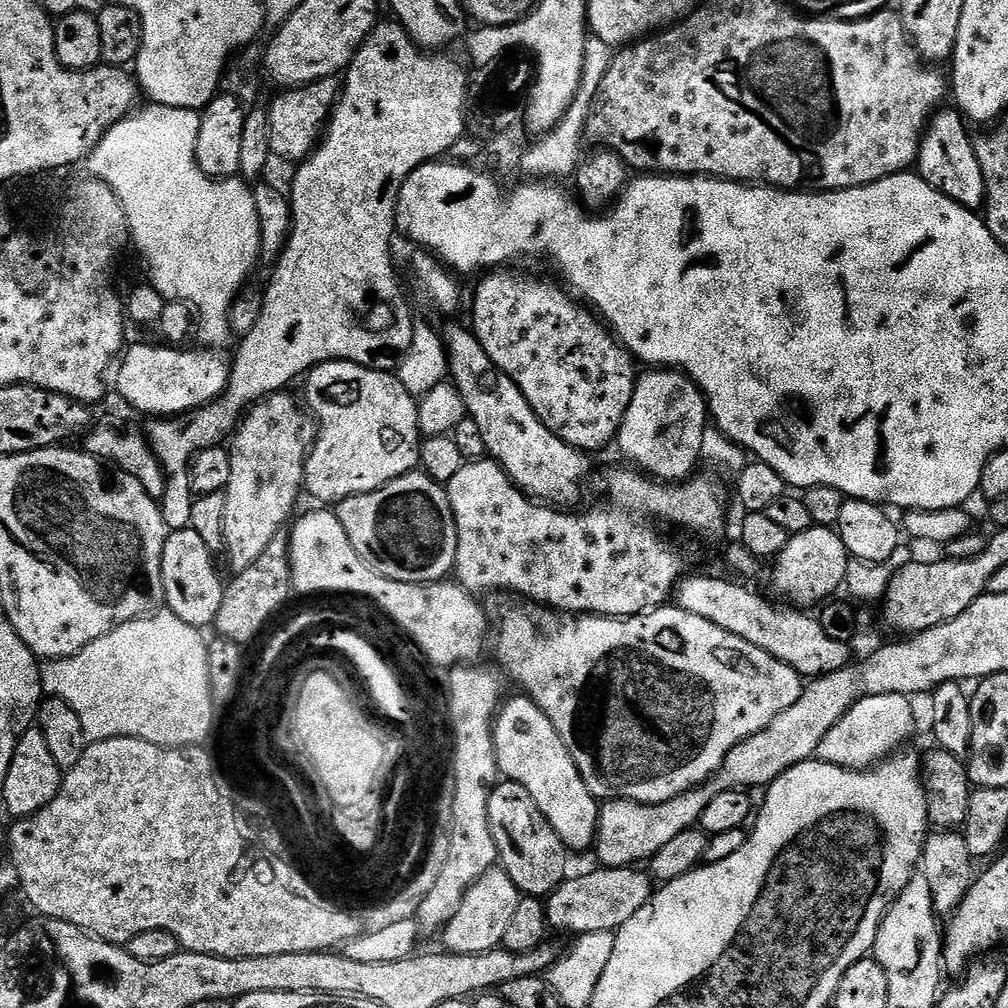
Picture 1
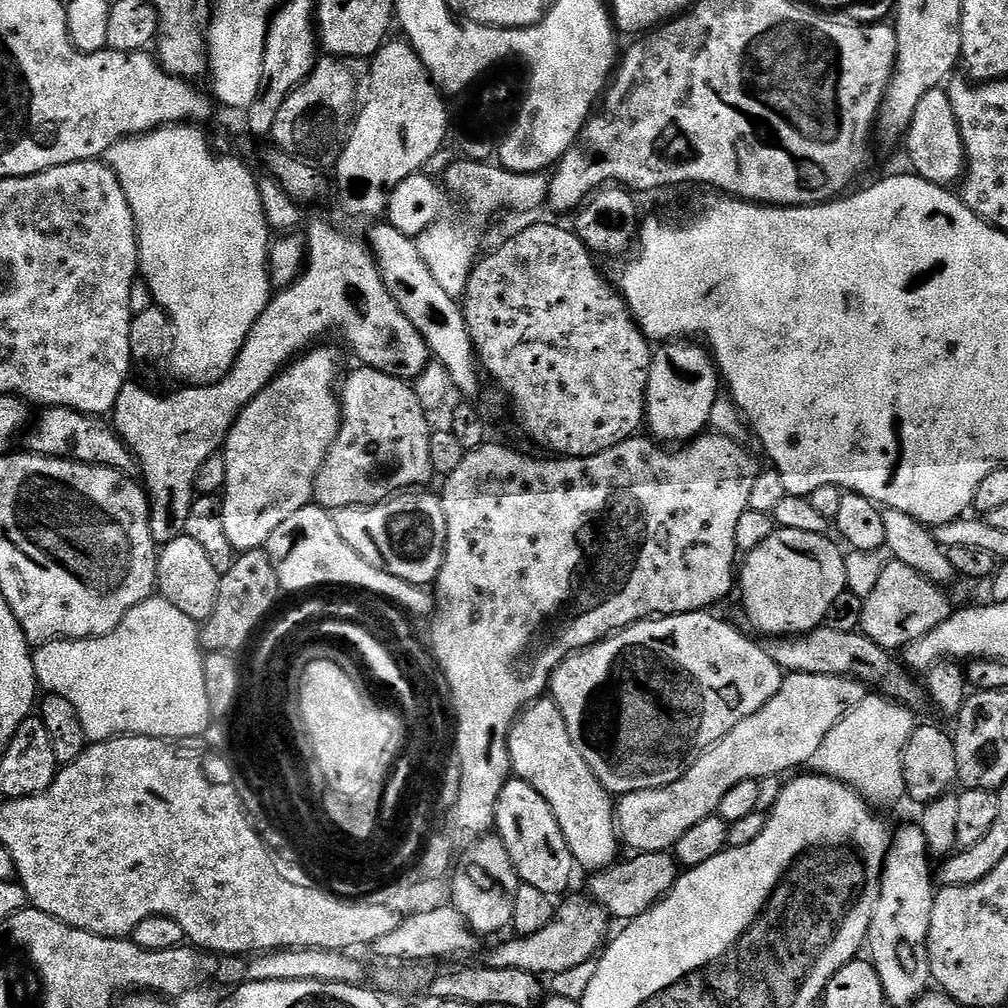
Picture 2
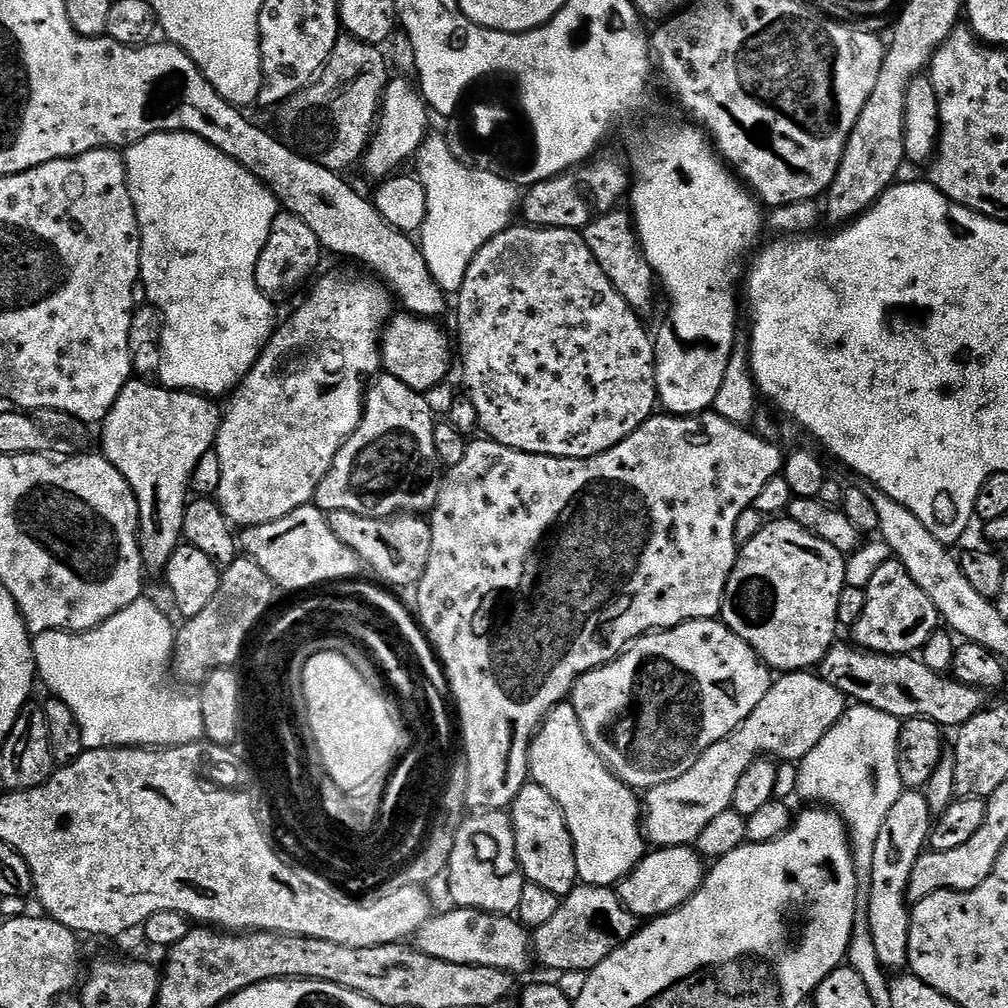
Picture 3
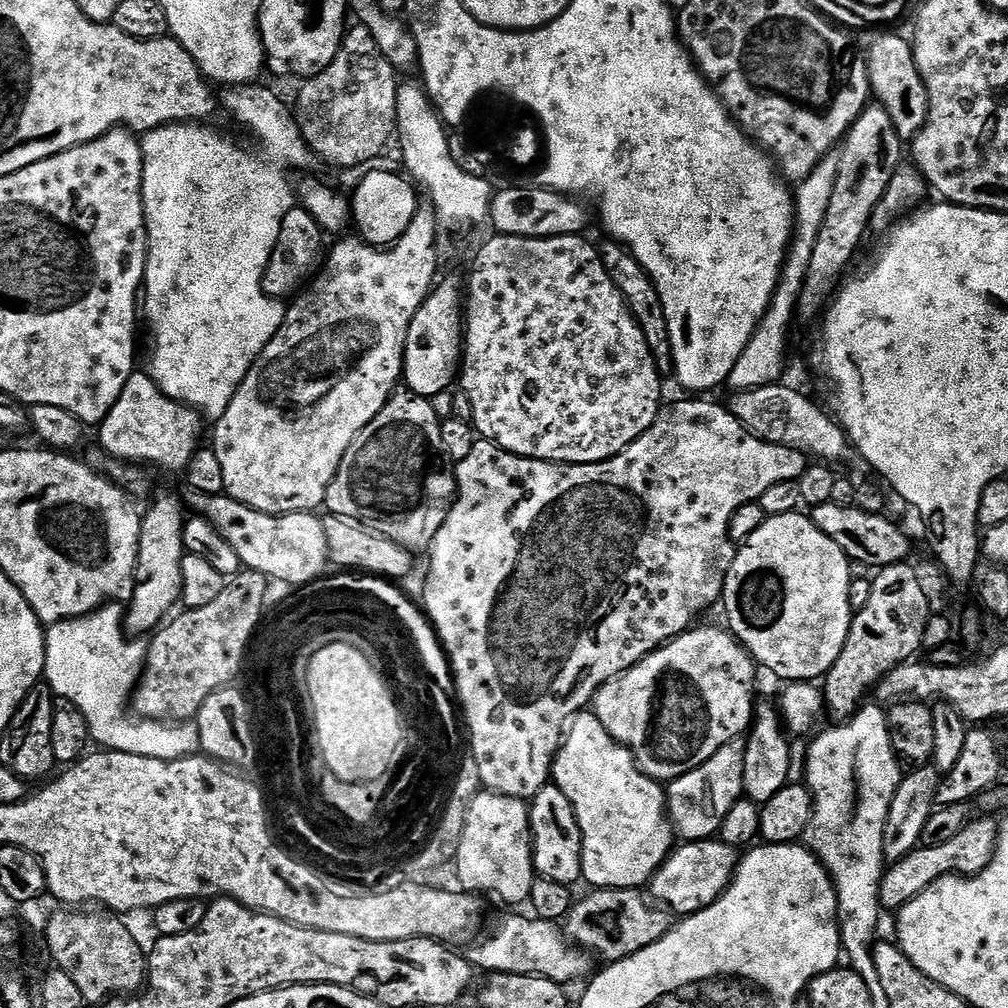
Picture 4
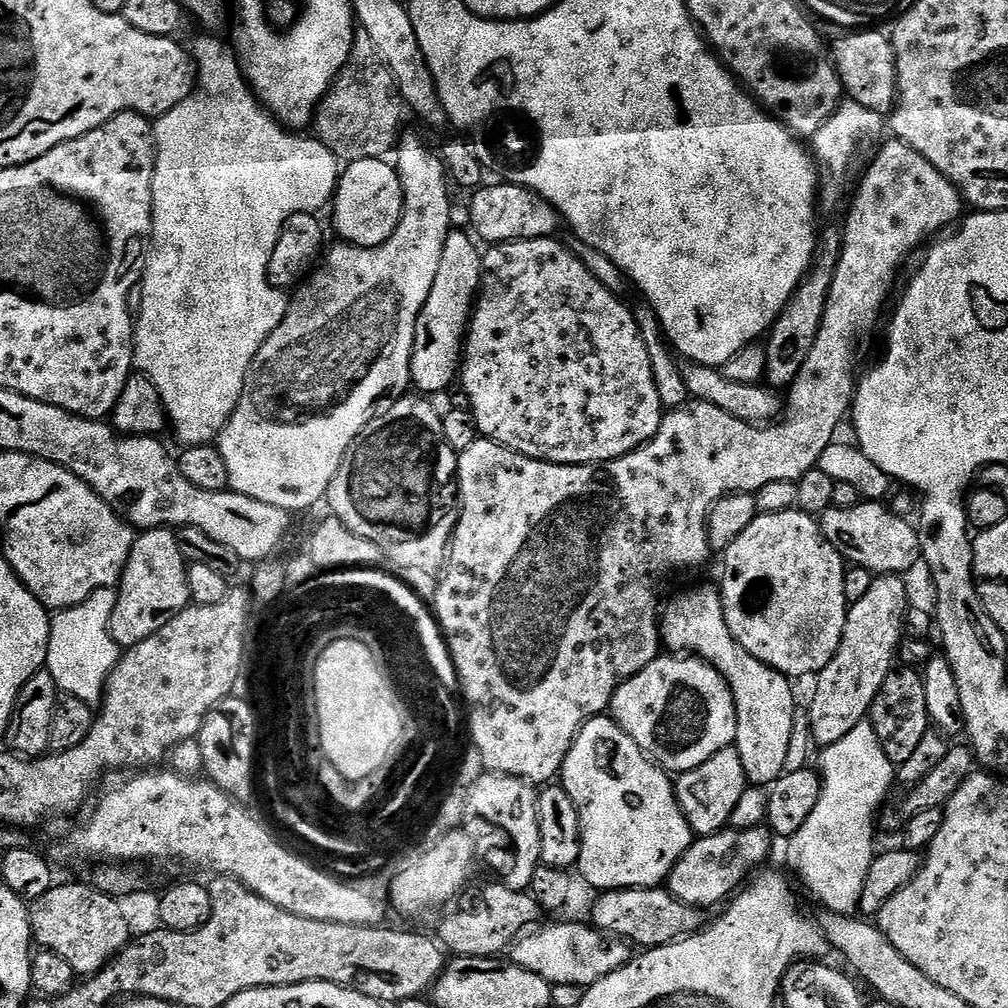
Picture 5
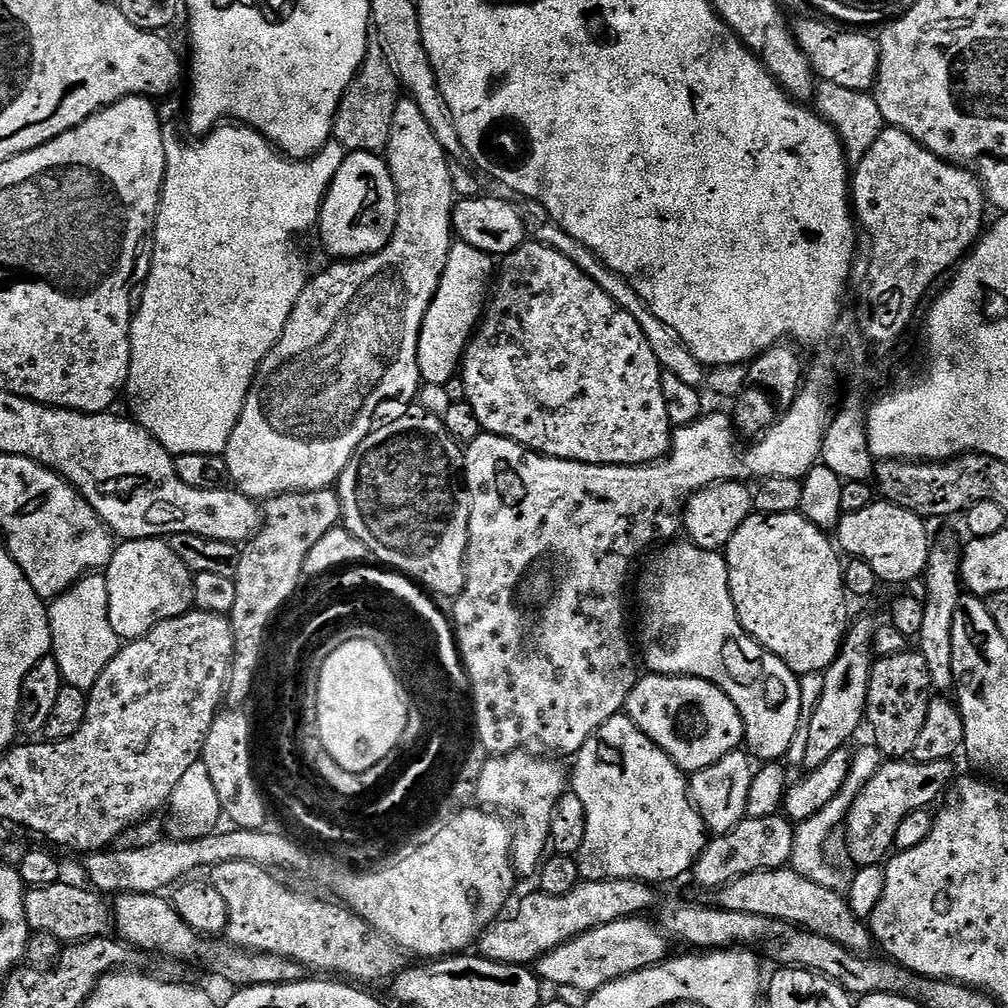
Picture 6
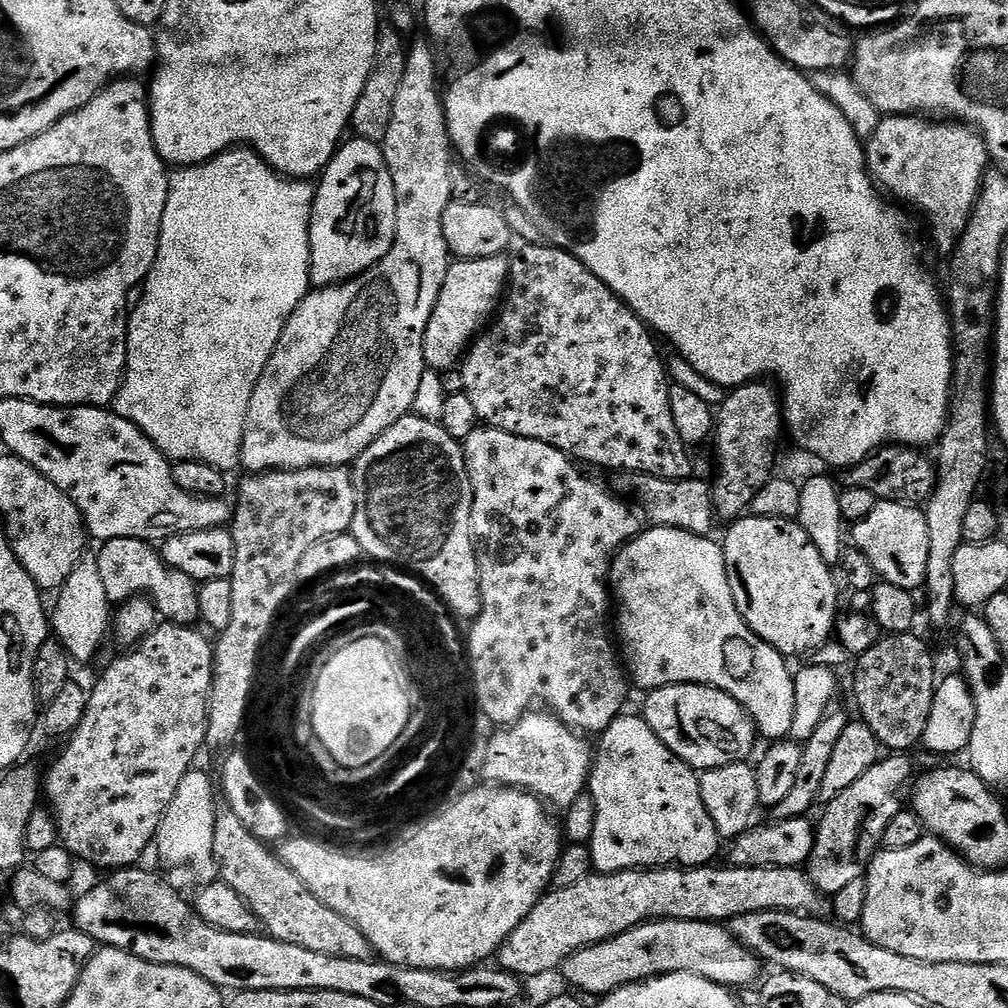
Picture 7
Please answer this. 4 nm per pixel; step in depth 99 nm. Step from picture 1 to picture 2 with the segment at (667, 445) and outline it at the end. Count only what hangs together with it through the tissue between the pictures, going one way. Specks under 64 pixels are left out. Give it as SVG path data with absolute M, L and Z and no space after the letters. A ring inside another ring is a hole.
M688 338L661 343L652 354L644 403L644 419L651 439L668 446L696 439L708 428L710 409L721 396L720 373L707 347Z

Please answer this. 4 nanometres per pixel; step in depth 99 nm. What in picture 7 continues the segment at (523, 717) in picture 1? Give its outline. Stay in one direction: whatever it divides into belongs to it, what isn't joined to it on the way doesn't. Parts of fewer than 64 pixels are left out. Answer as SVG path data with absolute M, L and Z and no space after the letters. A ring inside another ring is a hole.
M621 714L605 732L599 733L600 745L595 745L592 775L588 777L587 795L596 807L594 834L590 841L592 866L597 873L631 872L649 868L698 868L713 863L722 838L702 802L700 777L682 758L668 749L666 742L650 730L643 715Z

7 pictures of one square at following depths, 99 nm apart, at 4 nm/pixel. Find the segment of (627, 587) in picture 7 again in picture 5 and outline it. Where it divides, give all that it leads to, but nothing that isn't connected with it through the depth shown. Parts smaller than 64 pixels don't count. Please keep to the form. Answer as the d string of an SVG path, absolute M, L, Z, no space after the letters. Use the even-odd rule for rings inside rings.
M704 584L701 588L688 588L681 596L672 600L672 605L662 612L660 635L663 643L668 644L673 653L695 654L699 659L707 660L724 675L730 686L736 703L736 742L734 747L740 752L744 773L752 786L771 786L784 775L788 766L788 755L794 746L792 731L796 728L796 696L792 693L793 681L778 670L766 666L754 658L734 638L724 613L724 602L720 597L719 587Z

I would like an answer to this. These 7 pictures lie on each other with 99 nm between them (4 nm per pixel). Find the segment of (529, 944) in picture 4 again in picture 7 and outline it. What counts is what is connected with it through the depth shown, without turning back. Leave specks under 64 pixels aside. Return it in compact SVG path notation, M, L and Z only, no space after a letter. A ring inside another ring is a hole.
M653 920L618 934L613 940L583 948L563 966L562 975L576 988L603 998L628 984L640 984L656 976L685 972L737 990L756 980L758 958L736 941L723 923L710 920Z

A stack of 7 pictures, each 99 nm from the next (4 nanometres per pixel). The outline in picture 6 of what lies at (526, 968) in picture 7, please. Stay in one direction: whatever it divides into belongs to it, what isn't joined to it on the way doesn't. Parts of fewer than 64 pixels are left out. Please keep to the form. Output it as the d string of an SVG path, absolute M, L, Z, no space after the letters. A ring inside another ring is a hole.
M791 867L746 874L730 881L715 896L714 904L717 908L742 910L742 914L758 914L784 920L797 928L805 928L807 932L822 934L822 938L830 938L830 942L836 942L838 946L851 952L868 954L873 951L872 929L865 921L856 917L854 910L850 910L847 899L837 889L810 882L810 878L802 878L802 874L793 872ZM585 880L570 890L570 894L561 896L533 890L529 896L521 898L520 905L512 913L509 911L503 918L491 921L481 931L479 955L503 964L535 965L550 950L598 926L648 914L656 904L656 892L653 885L643 880Z

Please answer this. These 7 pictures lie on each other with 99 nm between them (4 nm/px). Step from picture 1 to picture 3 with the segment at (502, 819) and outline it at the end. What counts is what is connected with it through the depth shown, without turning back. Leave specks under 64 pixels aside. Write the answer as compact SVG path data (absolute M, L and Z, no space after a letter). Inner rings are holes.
M529 782L520 791L518 798L514 798L510 815L516 860L524 871L525 881L534 886L542 886L542 890L550 890L550 894L555 896L568 896L578 887L578 866L574 858L574 842L558 802L554 802L554 798L550 798L542 786Z

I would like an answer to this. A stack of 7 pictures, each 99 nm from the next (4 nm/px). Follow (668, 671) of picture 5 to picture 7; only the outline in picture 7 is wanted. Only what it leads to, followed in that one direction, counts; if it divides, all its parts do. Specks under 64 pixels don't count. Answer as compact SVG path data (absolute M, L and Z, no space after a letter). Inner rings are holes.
M671 684L665 688L651 689L647 696L648 701L642 709L645 722L650 726L650 730L654 730L654 734L658 734L658 738L662 738L662 742L666 742L668 749L678 758L685 760L691 768L707 770L742 764L756 748L758 733L748 711L743 704L722 690L712 688L709 684Z

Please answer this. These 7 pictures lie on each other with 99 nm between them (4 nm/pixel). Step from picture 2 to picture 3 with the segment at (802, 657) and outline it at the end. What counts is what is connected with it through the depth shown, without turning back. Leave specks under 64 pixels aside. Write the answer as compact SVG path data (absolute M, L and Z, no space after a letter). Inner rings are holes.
M837 642L832 645L826 658L822 658L818 666L818 675L830 681L849 701L874 706L874 710L882 710L902 722L910 718L926 718L930 722L939 724L944 730L949 730L948 728L959 730L966 722L970 722L970 718L974 718L974 714L978 714L985 707L986 696L981 689L966 686L943 672L930 670L915 655L887 656L881 652L865 652L859 646L848 644Z

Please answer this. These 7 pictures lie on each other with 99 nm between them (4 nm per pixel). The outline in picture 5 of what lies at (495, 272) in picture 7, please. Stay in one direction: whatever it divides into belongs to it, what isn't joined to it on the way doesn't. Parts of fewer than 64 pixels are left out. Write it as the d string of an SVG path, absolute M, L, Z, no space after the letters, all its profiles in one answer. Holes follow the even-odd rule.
M465 231L466 233L458 232L449 234L446 238L444 261L442 266L438 266L438 278L434 278L432 293L430 298L426 298L426 306L422 306L422 314L416 323L414 350L412 351L412 384L415 387L420 387L419 391L424 394L447 392L453 387L452 383L454 385L457 383L474 305L479 297L480 285L484 279L484 257L481 249L476 249L477 241L467 231Z

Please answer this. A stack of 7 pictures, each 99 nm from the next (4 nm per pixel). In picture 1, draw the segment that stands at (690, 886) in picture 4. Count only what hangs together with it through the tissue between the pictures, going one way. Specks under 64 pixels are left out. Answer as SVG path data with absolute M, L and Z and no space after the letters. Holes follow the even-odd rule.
M636 866L627 868L597 867L597 872L588 872L585 876L573 875L565 879L546 898L544 909L548 915L549 929L560 932L572 931L572 934L582 932L597 932L606 930L615 932L642 906L646 906L654 895L654 881L647 871L639 872ZM573 879L573 880L572 880ZM653 887L653 888L652 888Z

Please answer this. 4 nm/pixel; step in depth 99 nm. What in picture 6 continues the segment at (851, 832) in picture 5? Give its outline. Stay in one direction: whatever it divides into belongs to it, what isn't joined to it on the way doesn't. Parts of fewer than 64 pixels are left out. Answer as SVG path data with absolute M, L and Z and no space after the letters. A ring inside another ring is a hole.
M875 746L855 749L850 766L850 774L842 786L842 790L814 818L803 821L796 828L795 850L792 852L790 867L793 872L802 874L802 878L810 878L810 882L818 882L827 888L843 889L850 880L850 870L840 864L840 856L836 853L836 831L841 831L842 825L848 819L848 811L852 809L852 803L860 796L860 792L874 778L874 774L880 768L882 757Z

